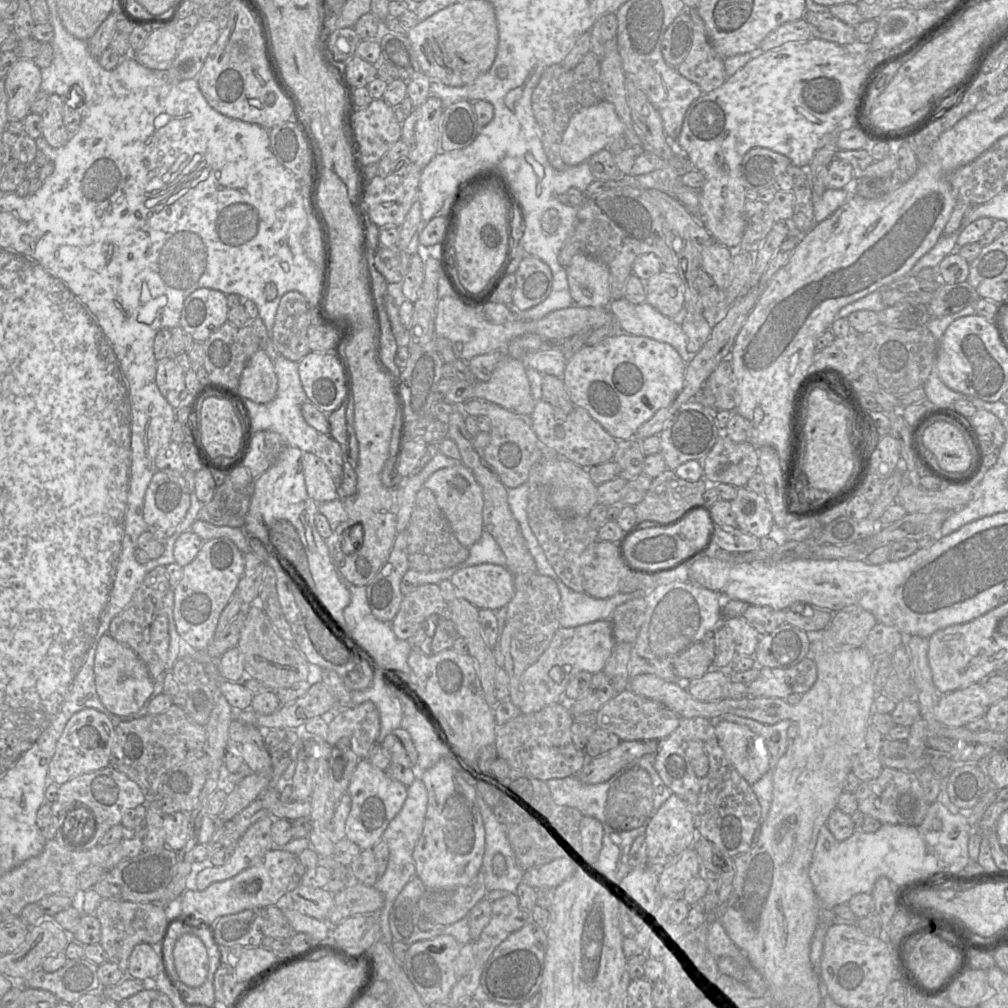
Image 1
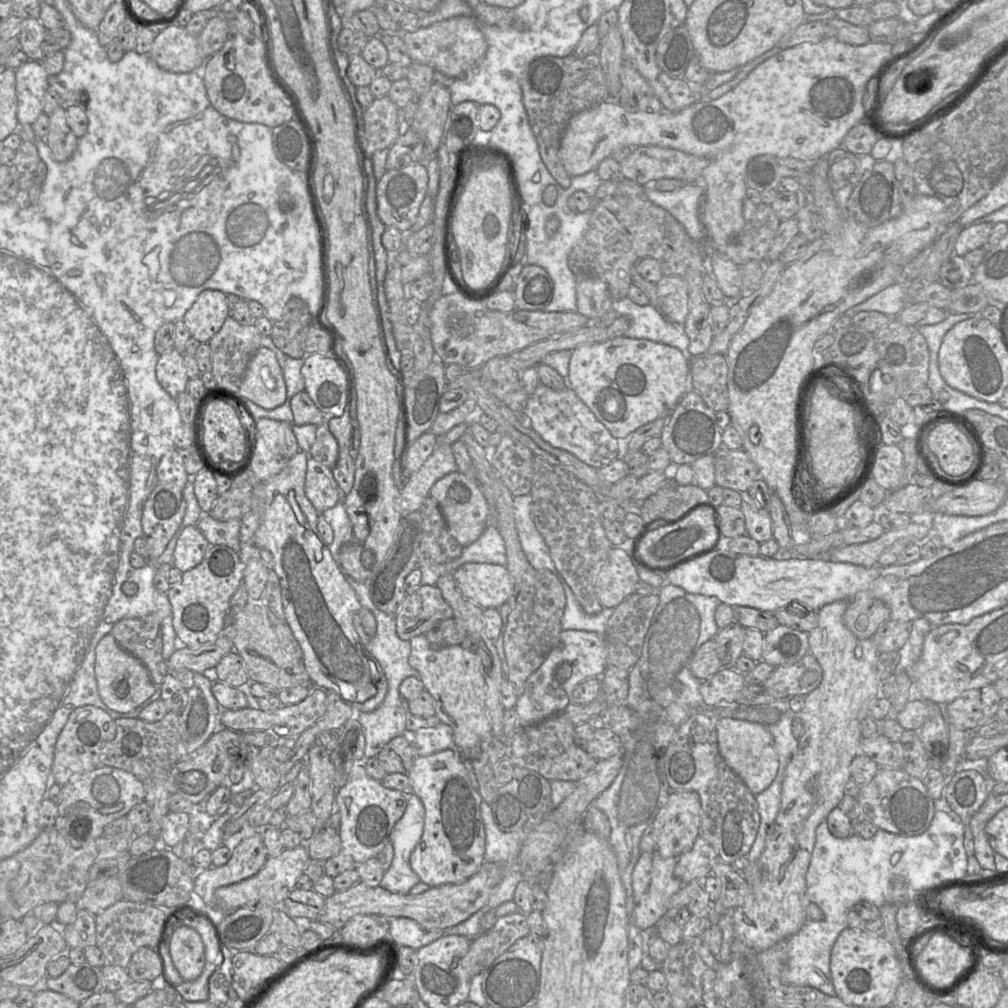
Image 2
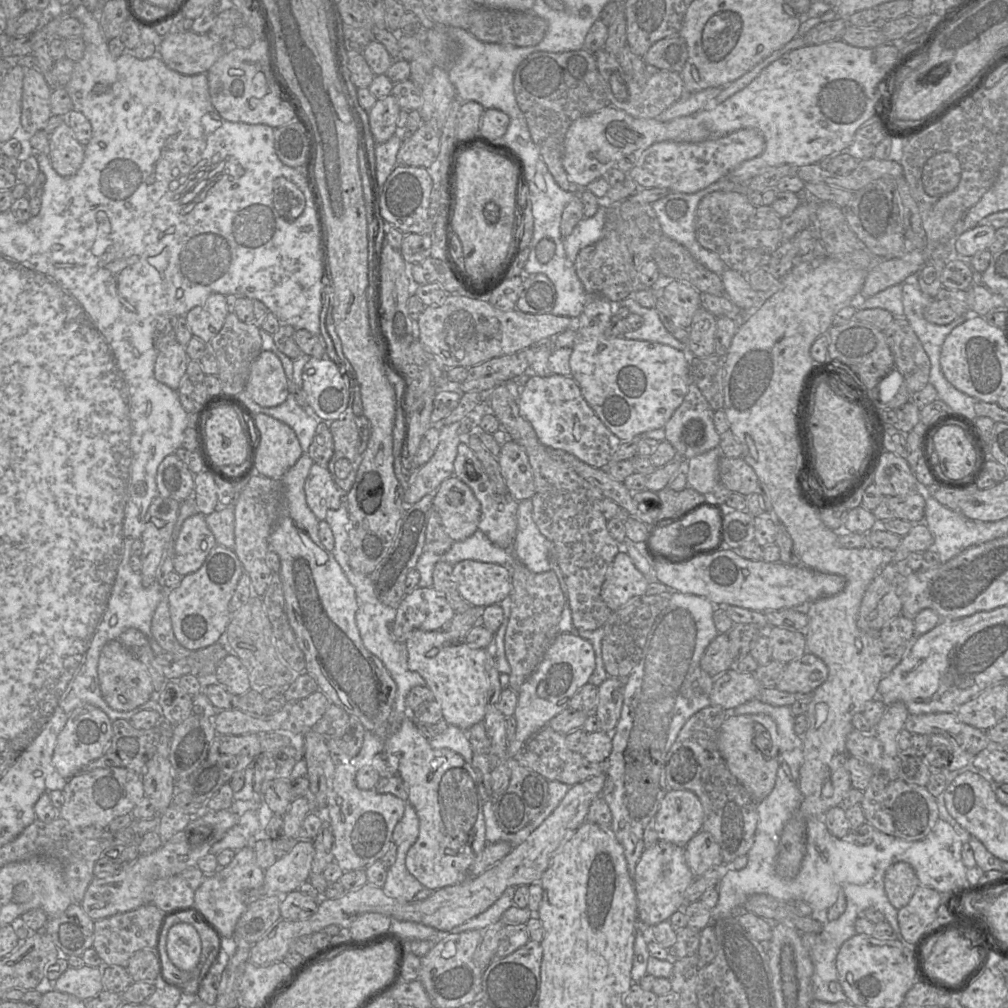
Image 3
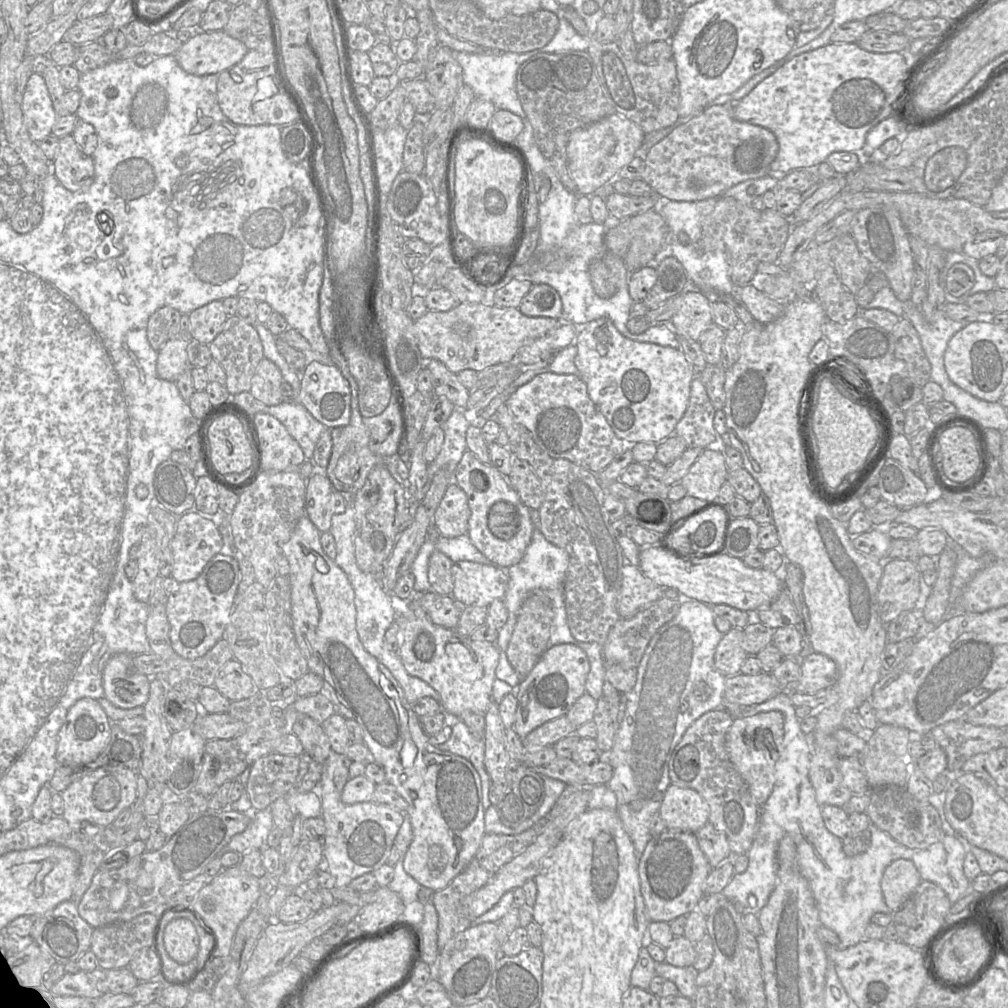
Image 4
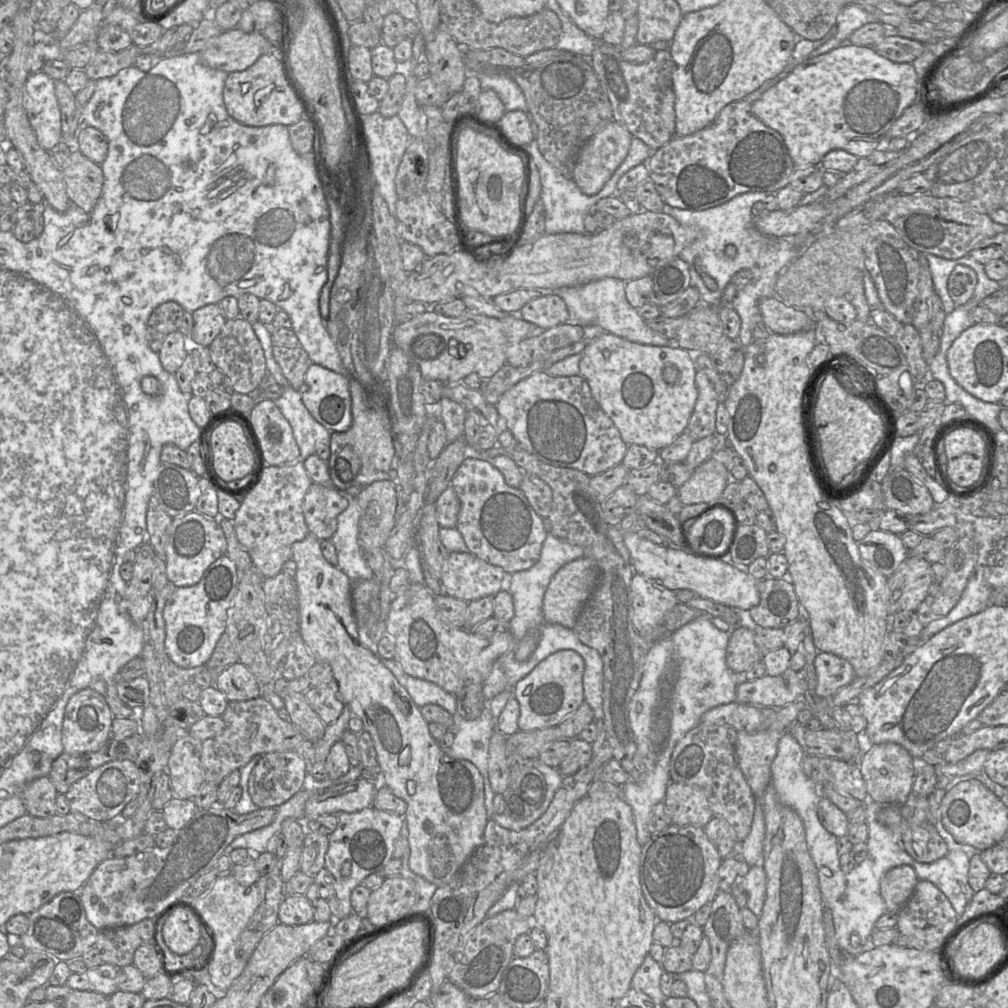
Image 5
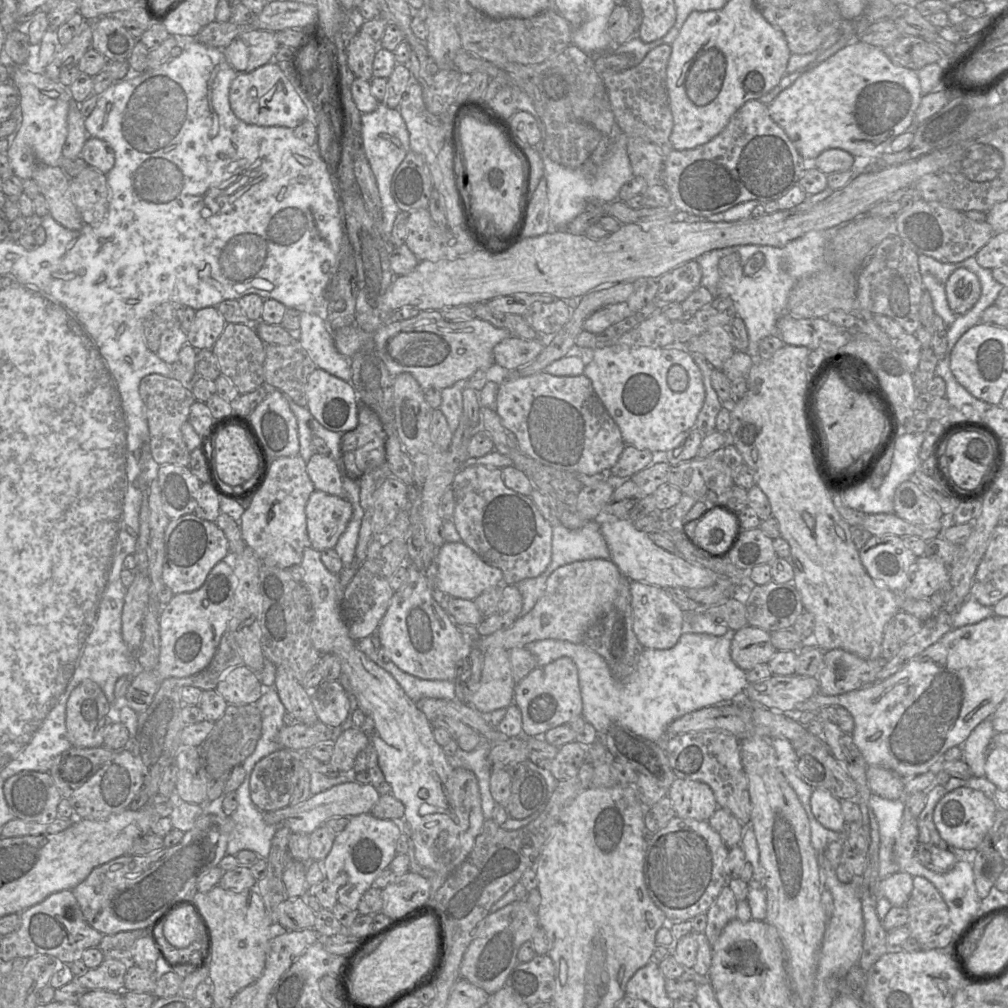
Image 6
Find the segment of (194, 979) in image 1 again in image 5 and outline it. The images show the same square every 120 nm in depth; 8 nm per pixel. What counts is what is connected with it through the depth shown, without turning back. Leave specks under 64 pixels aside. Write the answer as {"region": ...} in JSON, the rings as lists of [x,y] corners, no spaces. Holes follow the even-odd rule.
{"region":[[[177,908],[163,917],[156,927],[156,939],[160,946],[167,946],[176,955],[185,955],[199,945],[201,929],[195,916],[185,908]]]}

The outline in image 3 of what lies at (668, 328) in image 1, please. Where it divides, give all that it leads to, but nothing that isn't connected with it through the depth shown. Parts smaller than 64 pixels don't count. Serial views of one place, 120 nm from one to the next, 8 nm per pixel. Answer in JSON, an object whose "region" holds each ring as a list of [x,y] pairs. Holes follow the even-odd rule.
{"region":[[[628,297],[621,302],[613,303],[615,305],[624,306],[628,308],[631,313],[638,314],[643,318],[643,324],[640,328],[617,337],[657,342],[687,353],[687,346],[675,339],[665,329],[655,308],[645,308],[636,302],[633,297]]]}

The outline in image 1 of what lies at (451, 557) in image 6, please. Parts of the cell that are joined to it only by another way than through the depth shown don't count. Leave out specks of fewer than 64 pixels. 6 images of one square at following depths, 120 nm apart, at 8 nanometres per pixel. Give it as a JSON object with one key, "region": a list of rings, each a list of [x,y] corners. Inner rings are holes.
{"region":[[[478,564],[457,571],[450,579],[458,593],[478,609],[496,611],[512,600],[514,576],[495,564]]]}

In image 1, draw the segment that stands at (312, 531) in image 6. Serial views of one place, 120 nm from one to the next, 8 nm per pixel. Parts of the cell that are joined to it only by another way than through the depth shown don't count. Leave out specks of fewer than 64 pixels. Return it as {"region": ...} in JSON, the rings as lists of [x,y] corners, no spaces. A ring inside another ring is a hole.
{"region":[[[304,452],[303,469],[308,495],[316,503],[338,498],[338,487],[321,458],[312,452]]]}

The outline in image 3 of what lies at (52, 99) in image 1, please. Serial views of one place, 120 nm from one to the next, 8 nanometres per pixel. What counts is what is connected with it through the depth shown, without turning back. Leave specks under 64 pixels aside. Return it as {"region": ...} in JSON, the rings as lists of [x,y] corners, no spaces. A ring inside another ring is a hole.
{"region":[[[64,121],[50,135],[49,160],[56,173],[70,177],[77,173],[85,158],[85,147],[79,143],[71,127]]]}

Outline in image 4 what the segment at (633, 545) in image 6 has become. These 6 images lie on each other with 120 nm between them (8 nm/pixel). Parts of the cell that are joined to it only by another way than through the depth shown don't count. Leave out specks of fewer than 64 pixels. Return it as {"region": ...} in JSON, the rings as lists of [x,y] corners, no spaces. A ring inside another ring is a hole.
{"region":[[[652,545],[642,547],[639,559],[639,568],[655,584],[674,588],[681,597],[691,598],[709,606],[728,605],[747,613],[755,613],[760,608],[767,607],[784,587],[782,571],[773,573],[763,567],[748,567],[742,559],[726,552],[708,558],[682,560]]]}

